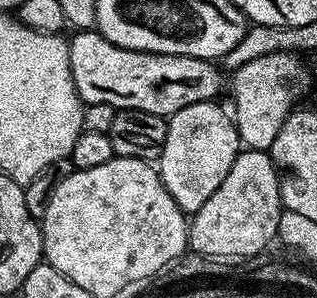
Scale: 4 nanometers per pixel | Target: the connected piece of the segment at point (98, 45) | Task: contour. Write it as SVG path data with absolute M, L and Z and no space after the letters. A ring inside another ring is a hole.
M91 29L88 31L75 30L74 36L69 36L70 45L70 68L72 69L72 77L76 85L76 93L82 98L83 104L86 105L112 105L119 111L143 111L144 113L156 113L163 117L169 117L180 109L184 109L188 105L196 105L197 103L209 103L219 98L218 94L222 91L222 75L217 71L215 64L209 59L197 59L196 57L188 57L187 55L157 55L156 53L148 53L147 51L137 51L136 49L124 49L120 45L112 45L112 41L108 41L108 37L104 37L97 31Z

